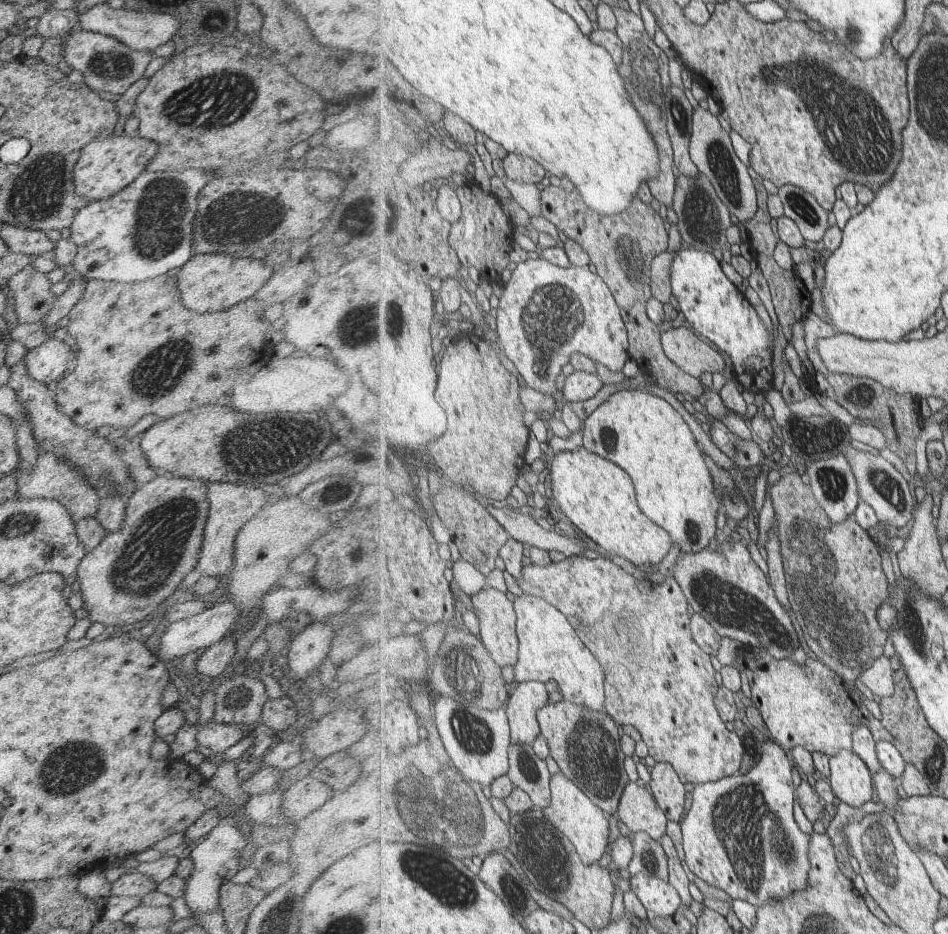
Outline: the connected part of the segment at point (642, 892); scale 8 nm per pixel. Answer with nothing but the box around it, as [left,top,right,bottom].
[629,872,680,918]

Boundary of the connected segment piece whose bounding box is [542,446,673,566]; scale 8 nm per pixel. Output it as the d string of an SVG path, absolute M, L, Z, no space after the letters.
M583 446L577 451L555 454L553 458L543 491L548 499L553 494L572 525L579 526L604 551L639 566L659 564L671 552L673 538L669 538L669 532L661 530L661 526L644 513L635 484L621 466L589 452Z

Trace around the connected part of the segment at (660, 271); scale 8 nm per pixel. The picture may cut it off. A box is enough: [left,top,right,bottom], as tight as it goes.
[649,251,677,304]

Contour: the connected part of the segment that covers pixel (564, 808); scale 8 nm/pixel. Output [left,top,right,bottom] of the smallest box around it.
[545,772,611,865]

